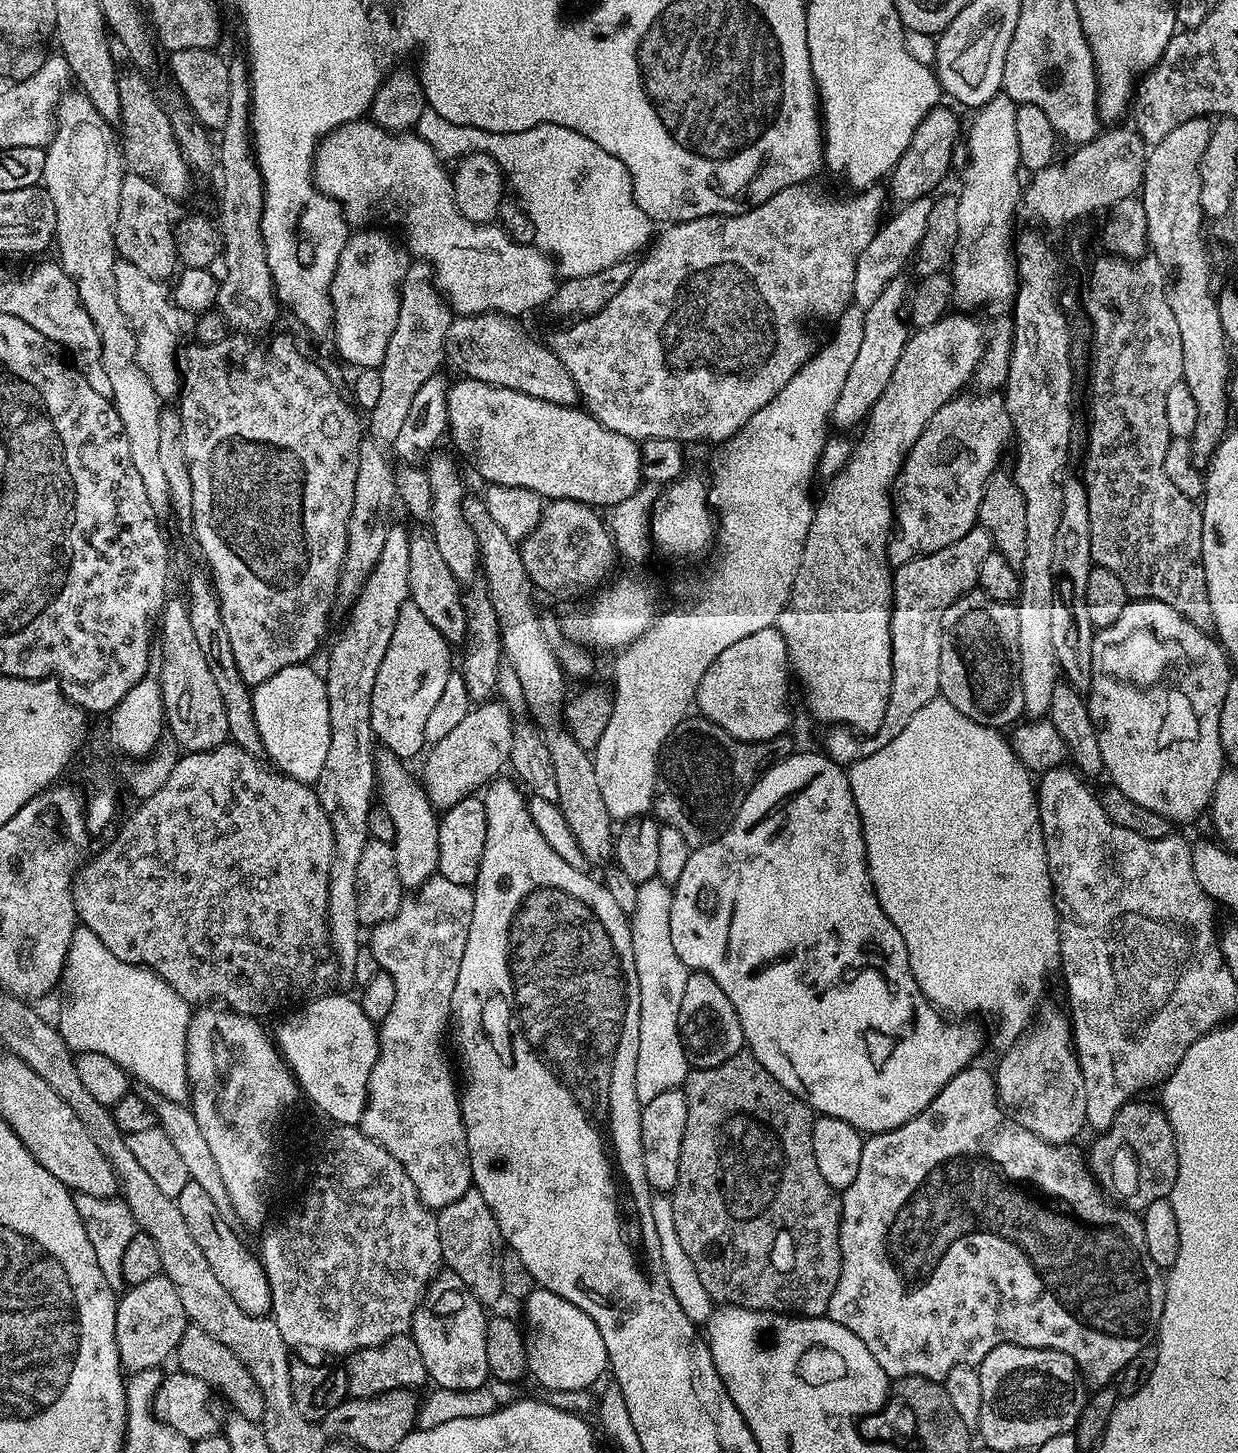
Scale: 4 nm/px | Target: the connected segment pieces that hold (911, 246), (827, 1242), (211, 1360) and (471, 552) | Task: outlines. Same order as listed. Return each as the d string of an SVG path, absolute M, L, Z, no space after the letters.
M927 196L918 198L914 202L897 207L896 216L889 215L880 225L876 237L862 250L858 258L858 266L854 270L854 294L852 299L859 308L874 306L874 298L882 294L882 290L895 276L901 275L906 265L915 257L916 249L926 234L927 219L930 215L930 208L933 201Z
M742 1050L734 1054L734 1058L726 1058L713 1068L692 1068L682 1085L686 1098L686 1134L682 1134L682 1158L678 1162L678 1182L670 1193L674 1212L674 1227L678 1232L678 1242L690 1258L706 1293L720 1306L753 1308L759 1312L779 1312L789 1316L823 1317L830 1306L830 1298L834 1294L834 1286L838 1286L840 1277L840 1197L841 1193L831 1188L822 1178L818 1170L818 1162L814 1162L814 1134L812 1122L813 1109L809 1108L807 1099L796 1096L786 1090L772 1077L754 1058L754 1054Z
M189 1326L182 1334L182 1342L175 1350L174 1360L175 1363L180 1363L177 1364L179 1371L190 1374L194 1378L202 1378L202 1382L206 1382L209 1389L216 1391L217 1388L232 1403L231 1407L234 1411L242 1414L244 1418L258 1422L264 1417L264 1399L262 1390L258 1390L258 1382L254 1382L250 1370L242 1366L240 1359L230 1350L226 1350L222 1342L210 1338L206 1330Z
M433 455L426 464L432 491L430 535L434 538L442 559L446 561L446 566L450 566L450 574L454 574L454 578L461 582L475 580L478 576L480 551L474 532L470 530L470 526L466 526L466 520L462 518L462 502L465 493L460 492L460 480L456 477L456 464L448 456L435 456Z

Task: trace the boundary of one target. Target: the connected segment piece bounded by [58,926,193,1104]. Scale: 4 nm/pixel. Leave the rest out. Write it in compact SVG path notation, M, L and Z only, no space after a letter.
M83 926L77 927L72 934L72 941L68 947L68 962L66 965L66 984L68 980L68 988L72 991L72 1012L64 1012L58 1019L58 1027L60 1037L66 1042L66 1046L72 1049L73 1053L81 1052L97 1052L98 1054L106 1054L106 1058L110 1058L114 1062L118 1062L131 1077L141 1080L146 1084L156 1096L168 1099L172 1103L184 1104L189 1099L188 1090L188 1067L186 1066L186 1034L188 1027L192 1021L193 1009L187 1000L175 992L169 984L164 981L156 972L151 972L148 968L143 968L137 964L130 962L122 962L122 958L114 958L114 954L110 954L110 950L106 950L106 946L102 946L102 942L98 938L98 934L94 934L88 928Z

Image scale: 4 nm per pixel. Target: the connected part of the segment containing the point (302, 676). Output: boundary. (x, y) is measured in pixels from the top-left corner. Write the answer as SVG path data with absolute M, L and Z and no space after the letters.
M307 663L286 666L278 670L278 674L266 678L266 682L255 685L252 688L252 706L254 722L262 738L264 756L272 759L271 763L283 775L292 776L304 784L315 785L316 779L322 774L322 765L326 762L326 754L330 747L330 702L326 702L323 675L308 667L312 666Z

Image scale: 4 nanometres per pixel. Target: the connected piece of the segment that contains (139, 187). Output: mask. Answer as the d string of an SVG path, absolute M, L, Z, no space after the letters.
M133 172L122 178L122 202L118 206L118 222L114 226L116 255L138 266L147 277L165 282L171 281L178 272L172 204L173 201L158 190L153 180Z

